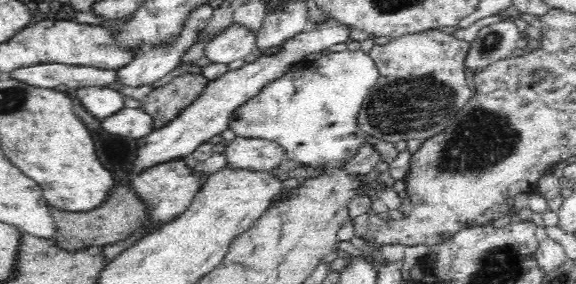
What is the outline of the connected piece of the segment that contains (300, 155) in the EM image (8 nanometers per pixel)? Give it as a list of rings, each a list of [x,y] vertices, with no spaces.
[[[364,51],[332,52],[307,63],[302,70],[289,71],[284,78],[270,84],[233,113],[229,127],[236,135],[265,138],[280,143],[285,150],[285,159],[297,160],[306,166],[318,166],[330,161],[345,162],[365,139],[365,134],[357,125],[358,111],[378,79],[378,69]]]

